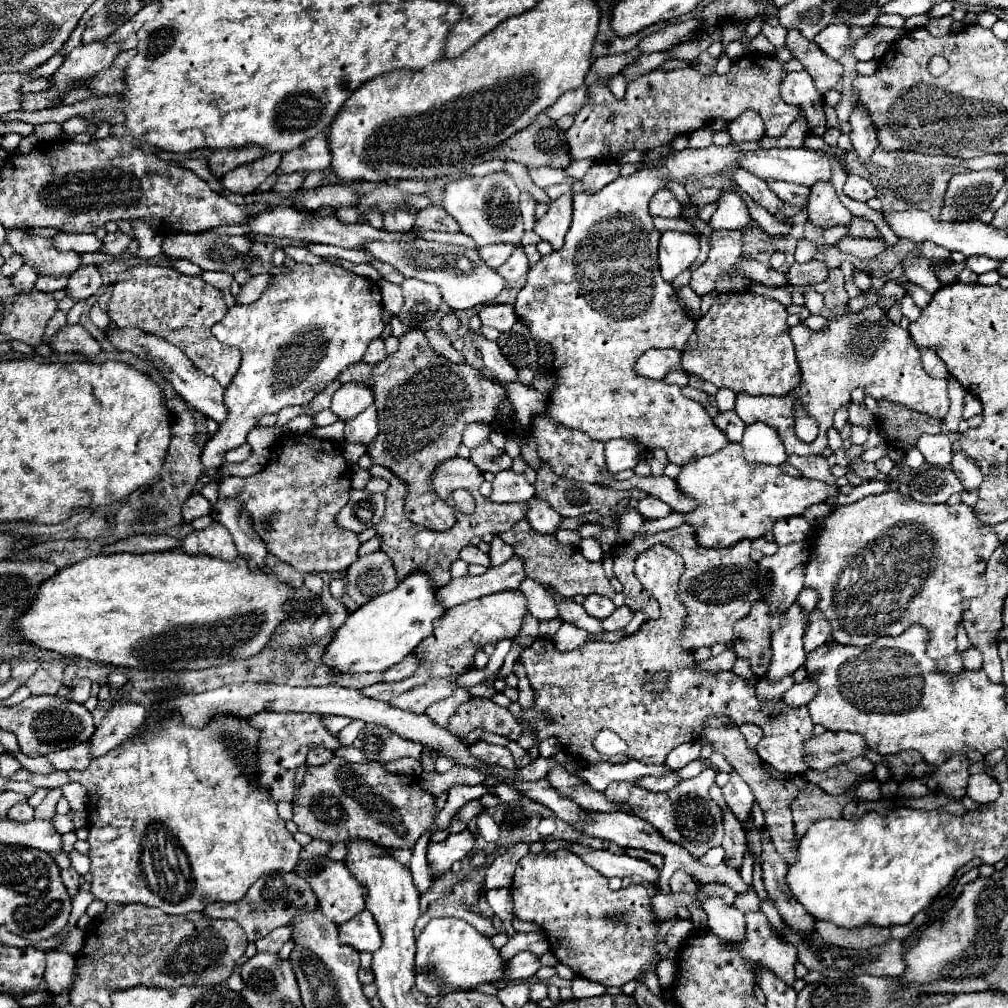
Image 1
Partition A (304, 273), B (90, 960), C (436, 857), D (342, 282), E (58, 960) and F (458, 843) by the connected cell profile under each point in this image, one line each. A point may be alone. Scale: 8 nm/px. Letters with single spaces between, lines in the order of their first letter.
A D
B
C F
E

